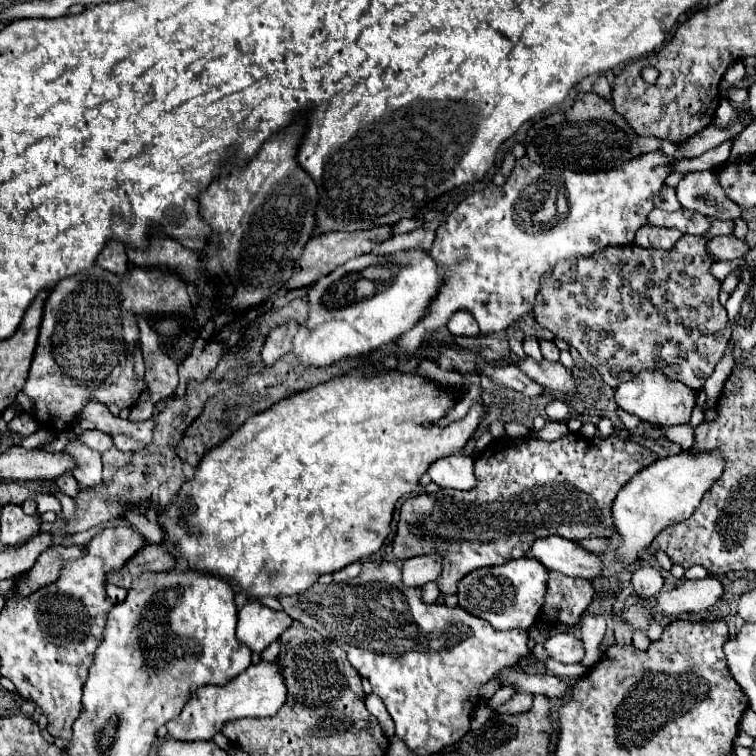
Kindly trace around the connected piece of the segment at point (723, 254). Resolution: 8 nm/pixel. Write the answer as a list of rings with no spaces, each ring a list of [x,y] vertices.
[[[730,235],[730,237],[712,237],[712,239],[708,239],[706,249],[708,249],[708,255],[714,261],[732,261],[736,257],[746,255],[748,245],[740,239],[736,239],[734,235]]]

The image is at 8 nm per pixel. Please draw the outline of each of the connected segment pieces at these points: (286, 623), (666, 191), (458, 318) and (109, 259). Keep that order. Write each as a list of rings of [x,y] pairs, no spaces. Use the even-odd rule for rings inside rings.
[[[246,603],[238,611],[236,637],[252,653],[262,653],[290,627],[290,623],[292,619],[284,611],[272,611],[260,603]]]
[[[662,187],[662,191],[660,191],[660,195],[658,195],[658,199],[654,201],[654,205],[658,207],[658,209],[664,209],[664,211],[676,211],[676,209],[680,209],[682,205],[678,203],[678,199],[676,199],[676,189],[674,187]]]
[[[460,311],[458,315],[452,315],[452,319],[448,323],[448,331],[452,335],[460,335],[460,337],[476,337],[476,335],[480,335],[478,323],[474,321],[474,317],[468,311]]]
[[[118,241],[108,243],[108,245],[104,247],[104,251],[98,255],[96,263],[98,263],[102,269],[114,273],[114,275],[124,275],[124,273],[128,271],[126,247],[124,247],[122,243],[118,243]]]

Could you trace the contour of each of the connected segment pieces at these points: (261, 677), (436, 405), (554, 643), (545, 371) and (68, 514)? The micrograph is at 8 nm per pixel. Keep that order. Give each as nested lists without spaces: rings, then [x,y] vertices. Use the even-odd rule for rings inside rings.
[[[260,661],[242,671],[236,679],[226,685],[206,685],[194,691],[182,715],[166,723],[168,733],[178,741],[210,741],[228,721],[238,721],[244,717],[272,717],[278,713],[286,701],[286,685],[282,683],[282,673],[278,663]]]
[[[390,371],[390,375],[378,375],[378,379],[350,379],[350,375],[344,375],[344,377],[330,379],[308,391],[300,391],[300,393],[294,393],[278,401],[270,409],[258,415],[252,415],[226,441],[212,447],[198,463],[194,477],[186,481],[176,493],[176,497],[170,501],[170,505],[160,511],[158,523],[162,531],[166,533],[164,543],[170,547],[170,555],[176,559],[186,559],[190,565],[188,567],[190,571],[210,573],[210,575],[218,575],[226,579],[230,585],[234,585],[234,589],[244,593],[246,599],[256,599],[256,601],[262,597],[278,599],[284,595],[304,593],[318,581],[320,575],[340,571],[346,565],[360,561],[360,559],[366,561],[372,553],[376,553],[382,547],[384,539],[388,537],[396,501],[402,495],[418,487],[418,479],[426,473],[432,461],[458,453],[466,445],[466,441],[472,437],[472,433],[476,431],[484,415],[484,407],[472,407],[466,419],[460,419],[458,423],[452,423],[450,427],[436,427],[436,425],[424,427],[422,425],[422,423],[434,423],[436,419],[440,419],[440,415],[446,415],[446,407],[450,407],[450,399],[446,399],[446,395],[438,391],[438,387],[434,387],[432,383],[426,383],[426,379],[418,379],[418,375],[402,375],[400,371]],[[192,529],[198,529],[200,535],[192,535],[190,533]]]
[[[570,633],[550,635],[544,641],[544,649],[554,661],[560,661],[560,663],[580,663],[584,657],[582,641]]]
[[[524,357],[524,359],[516,359],[516,365],[538,385],[550,387],[550,391],[568,393],[568,391],[574,391],[576,387],[572,371],[566,369],[562,363],[550,363],[546,359],[538,363],[532,357]]]
[[[58,490],[57,498],[62,506],[62,515],[65,519],[69,519],[73,516],[75,512],[75,503],[74,500],[65,495],[62,491]]]

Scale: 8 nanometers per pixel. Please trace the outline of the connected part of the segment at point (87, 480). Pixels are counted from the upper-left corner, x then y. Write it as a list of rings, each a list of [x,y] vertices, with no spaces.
[[[72,443],[64,451],[76,455],[78,467],[74,469],[74,477],[82,487],[94,487],[102,483],[102,461],[98,451],[92,451],[82,443]]]

